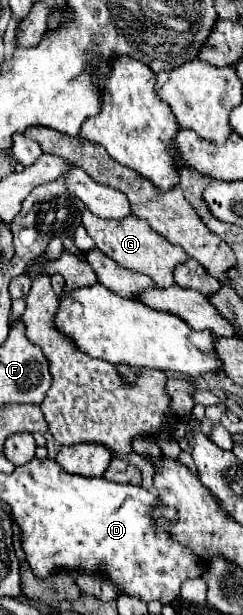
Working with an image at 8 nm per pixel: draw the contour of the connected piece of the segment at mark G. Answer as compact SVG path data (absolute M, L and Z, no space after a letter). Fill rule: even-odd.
M84 209L82 223L84 223L88 235L94 239L94 243L100 251L104 251L118 265L148 275L156 283L156 287L170 287L174 283L174 277L172 277L174 267L190 259L182 247L170 245L156 231L152 231L148 227L148 223L144 223L136 215L128 215L120 221L114 221L114 219L100 219L100 217L92 215L88 209Z

